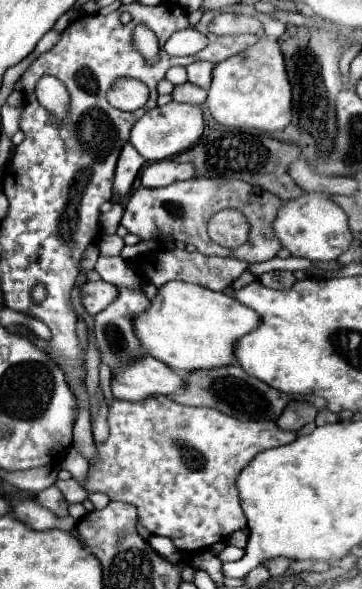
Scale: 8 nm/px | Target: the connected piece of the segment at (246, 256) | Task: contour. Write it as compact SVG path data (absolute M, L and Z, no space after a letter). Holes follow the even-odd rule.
M193 178L187 182L169 184L165 188L137 188L125 206L125 214L121 224L129 230L129 234L139 236L141 240L159 240L159 242L183 242L193 244L205 256L235 256L249 264L265 262L277 256L281 244L273 234L271 222L273 214L281 208L283 200L275 198L271 192L245 184L243 180L209 180L209 178ZM225 208L235 208L243 212L249 222L249 240L237 250L223 248L215 244L207 234L207 222L213 214Z

